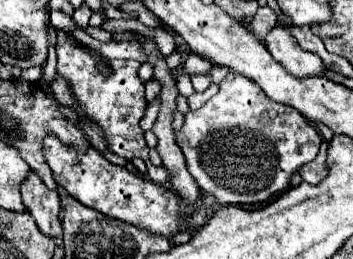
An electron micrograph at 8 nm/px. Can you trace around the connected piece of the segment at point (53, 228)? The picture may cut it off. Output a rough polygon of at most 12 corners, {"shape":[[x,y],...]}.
{"shape":[[33,170],[21,198],[43,234],[63,236],[59,194]]}

